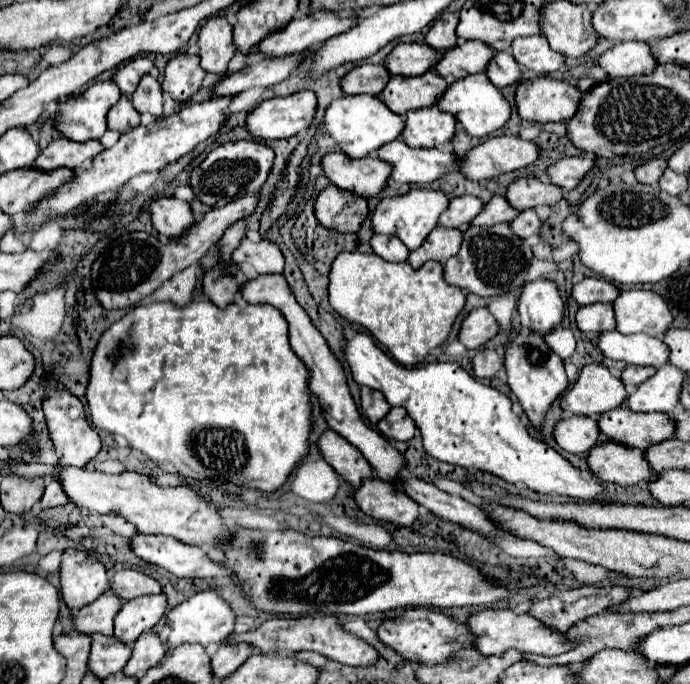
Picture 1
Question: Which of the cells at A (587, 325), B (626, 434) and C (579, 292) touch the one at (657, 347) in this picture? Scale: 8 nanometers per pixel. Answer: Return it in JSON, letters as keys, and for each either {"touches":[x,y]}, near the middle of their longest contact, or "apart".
{"A":{"touches":[607,329]},"B":"apart","C":"apart"}

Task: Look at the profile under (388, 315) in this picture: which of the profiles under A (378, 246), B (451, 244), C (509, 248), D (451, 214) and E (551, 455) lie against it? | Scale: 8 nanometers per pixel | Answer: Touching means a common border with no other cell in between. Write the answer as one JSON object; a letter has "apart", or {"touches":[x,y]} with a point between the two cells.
{"A":{"touches":[386,259]},"B":{"touches":[423,264]},"C":{"touches":[446,281]},"D":"apart","E":{"touches":[389,354]}}

